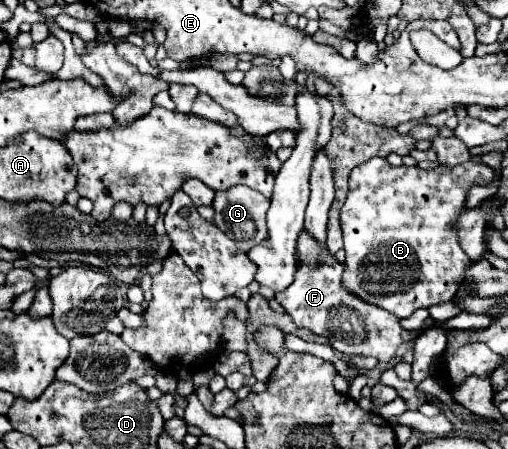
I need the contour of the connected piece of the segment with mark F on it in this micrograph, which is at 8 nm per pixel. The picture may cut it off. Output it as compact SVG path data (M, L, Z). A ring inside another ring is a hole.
M307 230L299 234L297 250L299 268L295 272L295 282L287 290L275 294L275 300L285 308L293 322L313 334L329 338L329 344L345 356L373 356L379 362L389 362L395 356L397 346L407 340L407 330L401 328L399 318L347 292L341 278L343 265L337 262L335 254L331 254L323 242L315 240Z

